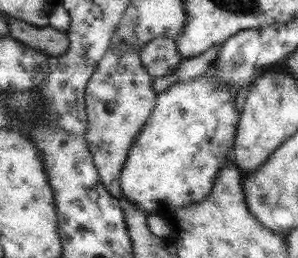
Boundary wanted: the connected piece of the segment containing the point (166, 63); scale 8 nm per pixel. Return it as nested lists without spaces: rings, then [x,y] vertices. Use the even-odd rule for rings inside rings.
[[[165,36],[154,37],[139,52],[143,67],[154,78],[171,75],[183,59],[176,43]]]

